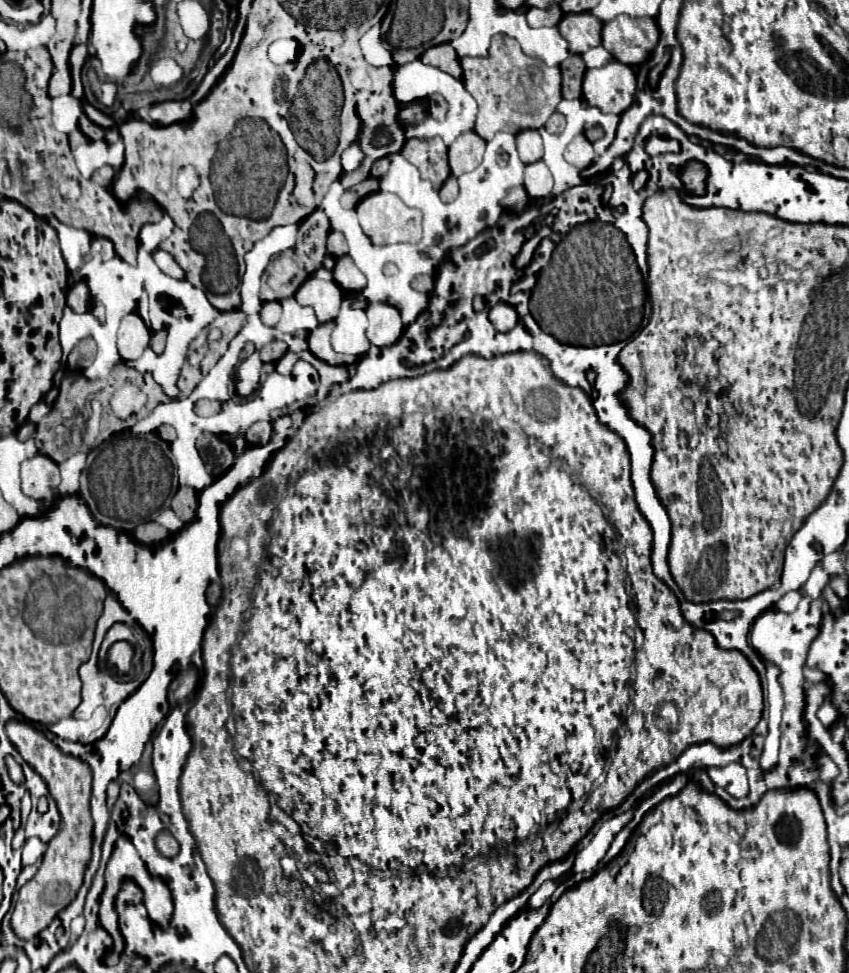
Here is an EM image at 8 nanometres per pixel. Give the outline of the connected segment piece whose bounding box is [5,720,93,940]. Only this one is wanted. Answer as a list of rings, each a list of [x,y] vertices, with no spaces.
[[[9,720],[5,730],[9,740],[23,756],[23,760],[29,766],[33,766],[35,772],[39,772],[39,776],[45,780],[49,794],[55,798],[63,820],[61,832],[57,832],[55,838],[47,844],[39,872],[19,890],[19,898],[13,910],[11,918],[13,930],[17,932],[19,938],[31,940],[41,930],[45,930],[63,908],[67,908],[75,900],[83,884],[83,874],[91,860],[91,848],[93,848],[93,818],[89,806],[93,776],[89,764],[83,764],[83,760],[73,758],[69,754],[63,754],[41,730],[33,728],[31,724]]]

